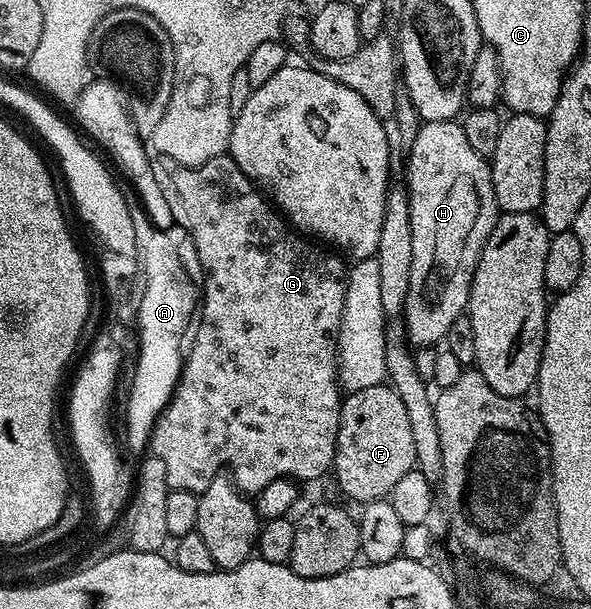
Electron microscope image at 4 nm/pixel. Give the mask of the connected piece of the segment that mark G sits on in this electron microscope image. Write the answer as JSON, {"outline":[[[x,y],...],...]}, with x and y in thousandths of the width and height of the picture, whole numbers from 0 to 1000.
{"outline":[[[387,251],[352,263],[343,273],[313,273],[291,263],[291,256],[269,253],[255,258],[255,273],[259,287],[271,302],[271,314],[277,315],[277,323],[291,342],[294,371],[315,378],[320,402],[328,402],[328,411],[335,415],[335,430],[355,455],[355,471],[350,476],[343,475],[338,483],[338,521],[327,544],[328,563],[323,568],[320,563],[313,576],[301,632],[294,637],[288,662],[276,670],[267,691],[261,695],[261,708],[254,711],[250,732],[259,750],[277,755],[289,805],[316,805],[333,813],[377,777],[376,765],[389,765],[387,777],[396,796],[418,814],[433,814],[442,805],[453,801],[460,788],[506,782],[504,778],[514,777],[516,772],[525,782],[538,782],[538,759],[552,759],[552,732],[525,732],[525,509],[572,509],[577,516],[582,512],[587,432],[570,415],[519,394],[509,383],[492,376],[482,356],[452,330],[445,314],[425,299],[423,291],[403,274],[399,263],[389,258]]]}

